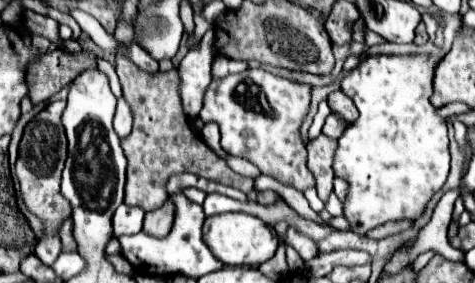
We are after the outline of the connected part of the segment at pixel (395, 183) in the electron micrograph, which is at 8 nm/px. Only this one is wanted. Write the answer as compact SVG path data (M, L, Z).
M369 55L353 71L341 79L341 91L353 99L359 117L339 137L335 149L333 171L349 183L343 215L349 221L349 231L365 235L369 229L387 221L417 219L423 215L431 197L445 185L449 175L449 139L445 119L437 115L429 97L433 95L433 75L441 55Z

